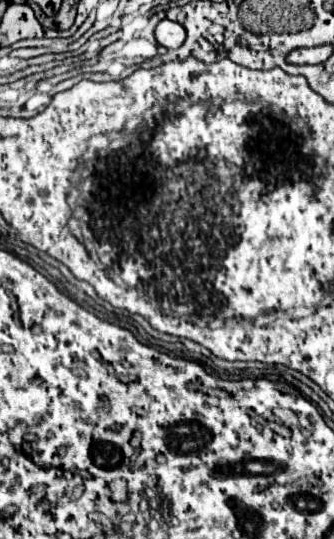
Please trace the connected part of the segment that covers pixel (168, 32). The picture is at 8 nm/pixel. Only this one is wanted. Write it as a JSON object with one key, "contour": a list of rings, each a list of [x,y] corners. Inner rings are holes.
{"contour":[[[163,19],[157,27],[155,27],[155,39],[159,45],[167,47],[167,49],[177,49],[183,45],[185,41],[185,29],[169,19]]]}

